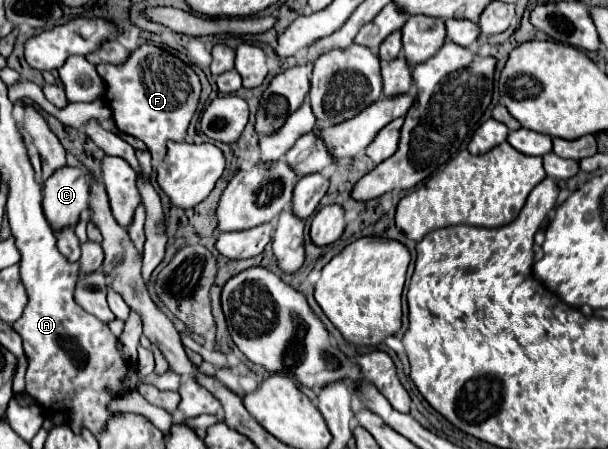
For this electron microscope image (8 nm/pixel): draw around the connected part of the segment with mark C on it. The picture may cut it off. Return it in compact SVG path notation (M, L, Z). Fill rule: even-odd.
M79 166L57 168L49 180L43 184L43 212L51 224L51 228L59 230L63 226L75 226L81 218L81 212L89 206L89 180L87 172Z

